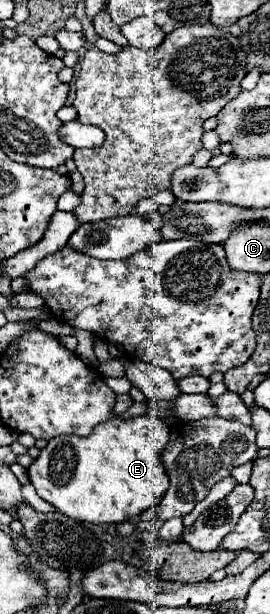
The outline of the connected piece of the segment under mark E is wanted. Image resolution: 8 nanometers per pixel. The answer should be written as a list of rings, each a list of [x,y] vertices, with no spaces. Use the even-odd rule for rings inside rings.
[[[114,415],[106,423],[100,423],[88,437],[52,437],[28,467],[30,483],[44,501],[78,521],[120,524],[138,521],[139,516],[150,509],[154,509],[158,517],[156,505],[168,489],[161,459],[168,439],[170,427],[152,415],[132,419]]]

